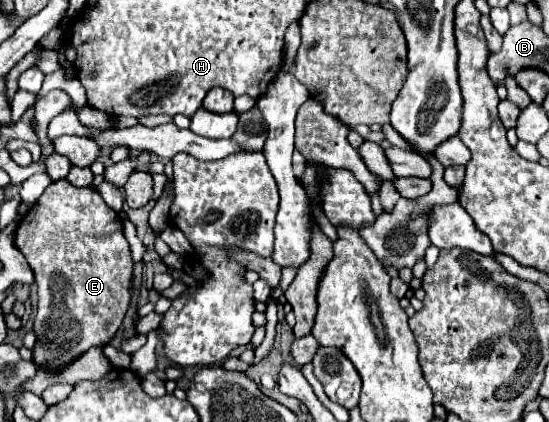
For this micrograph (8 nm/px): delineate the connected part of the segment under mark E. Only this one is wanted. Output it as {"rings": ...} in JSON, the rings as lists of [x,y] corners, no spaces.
{"rings":[[[68,180],[52,182],[22,218],[16,232],[16,246],[26,256],[38,284],[38,310],[34,318],[36,346],[32,350],[32,362],[38,368],[58,372],[78,360],[90,348],[106,346],[116,336],[130,306],[134,260],[130,244],[122,232],[120,216],[106,206],[98,190],[90,186],[76,188]]]}

